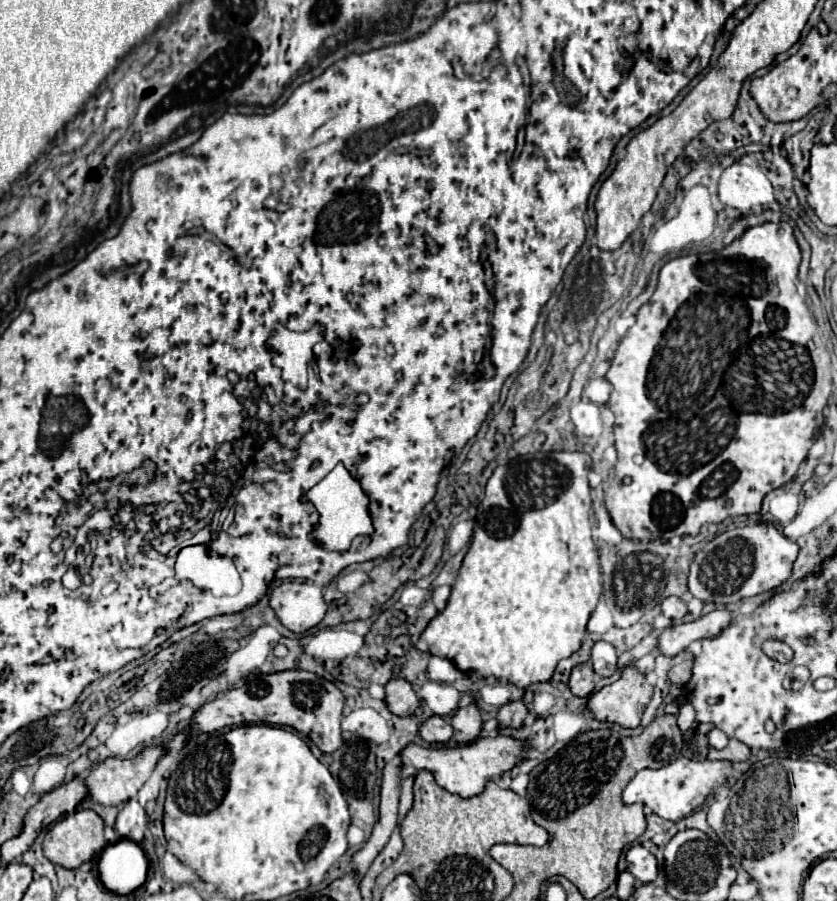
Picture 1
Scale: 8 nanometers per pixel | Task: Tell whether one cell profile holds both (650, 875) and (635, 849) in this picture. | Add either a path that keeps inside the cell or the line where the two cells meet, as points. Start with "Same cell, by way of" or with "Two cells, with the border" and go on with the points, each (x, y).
Same cell, by way of (645, 875)

